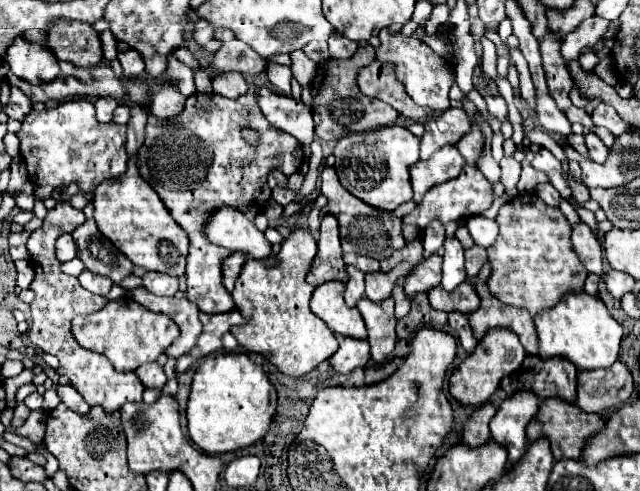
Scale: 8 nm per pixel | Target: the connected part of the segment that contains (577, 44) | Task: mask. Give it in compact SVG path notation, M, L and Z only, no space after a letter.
M600 16L584 20L572 34L568 34L568 38L564 38L564 46L560 48L564 60L568 62L572 58L578 58L584 46L596 46L596 42L604 36L606 30L608 30L608 20Z

